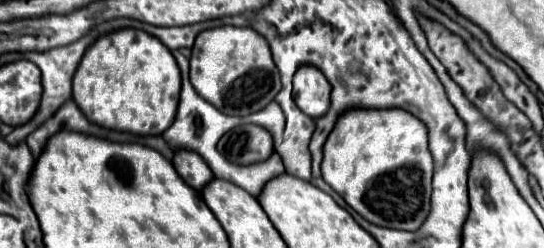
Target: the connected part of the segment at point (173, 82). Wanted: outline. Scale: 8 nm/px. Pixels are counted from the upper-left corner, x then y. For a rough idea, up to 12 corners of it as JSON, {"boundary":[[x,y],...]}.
{"boundary":[[139,29],[99,37],[73,75],[89,121],[163,133],[181,75]]}

